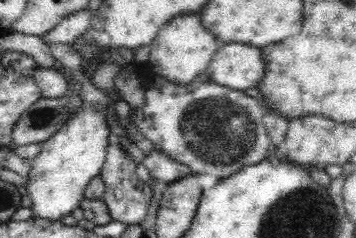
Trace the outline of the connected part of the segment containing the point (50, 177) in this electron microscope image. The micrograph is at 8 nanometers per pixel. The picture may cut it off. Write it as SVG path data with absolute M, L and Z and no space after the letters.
M85 103L62 131L41 144L41 151L30 161L31 169L24 184L32 218L58 222L80 206L86 186L92 178L99 176L106 162L108 134L104 114L93 111Z

